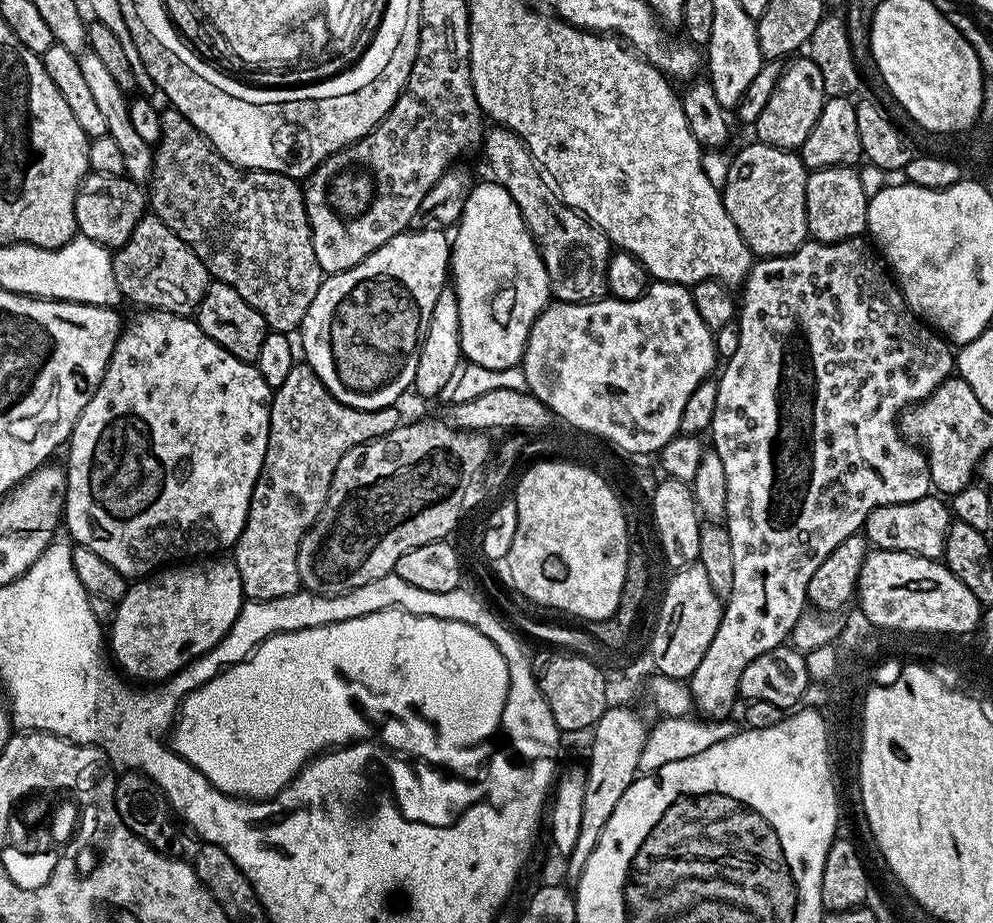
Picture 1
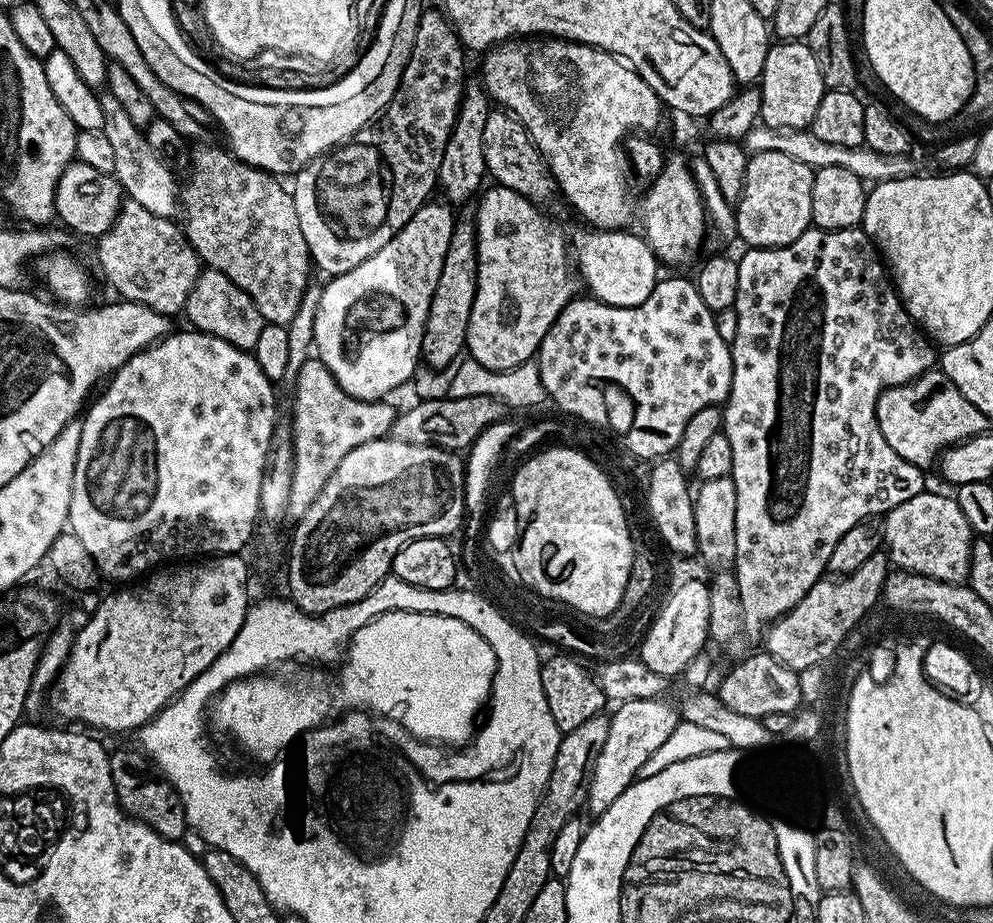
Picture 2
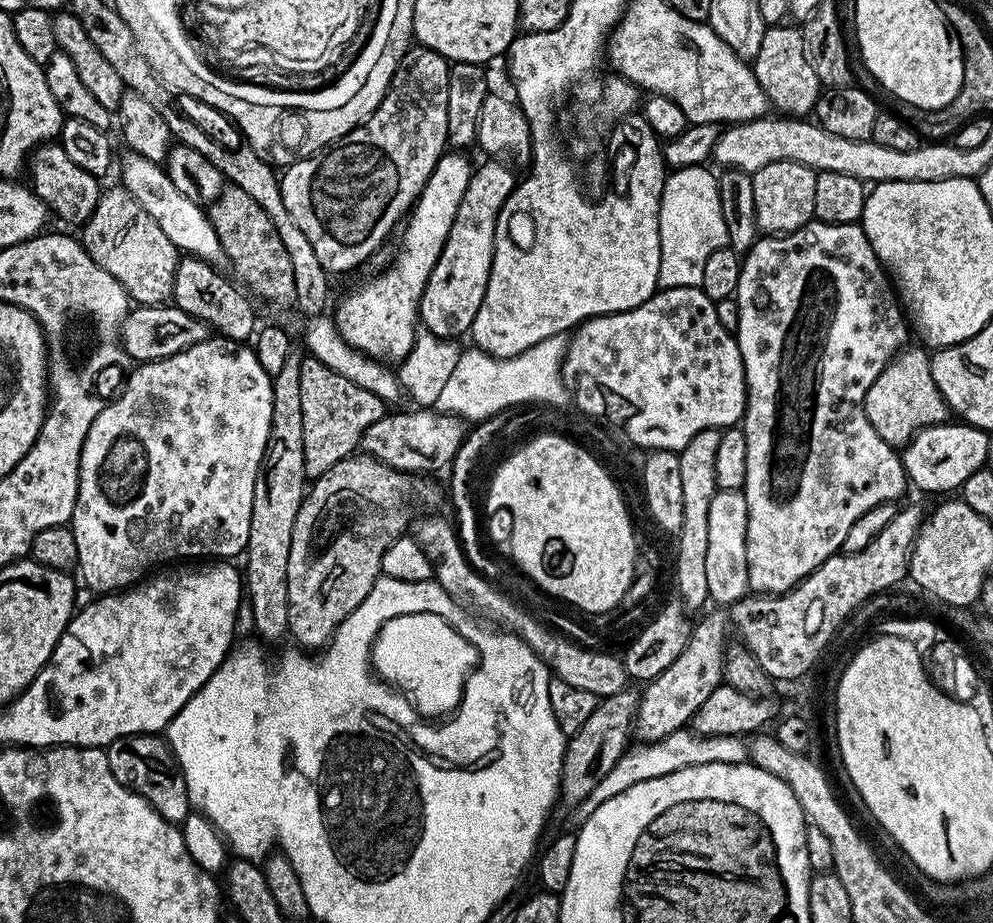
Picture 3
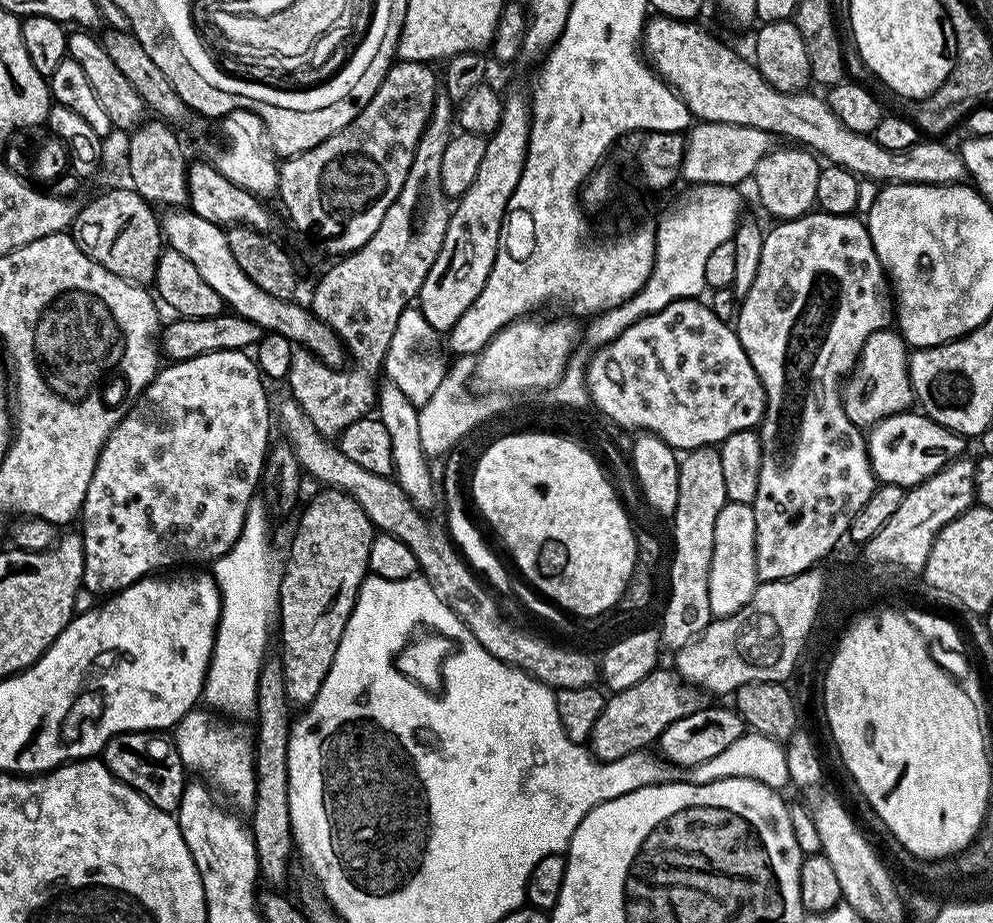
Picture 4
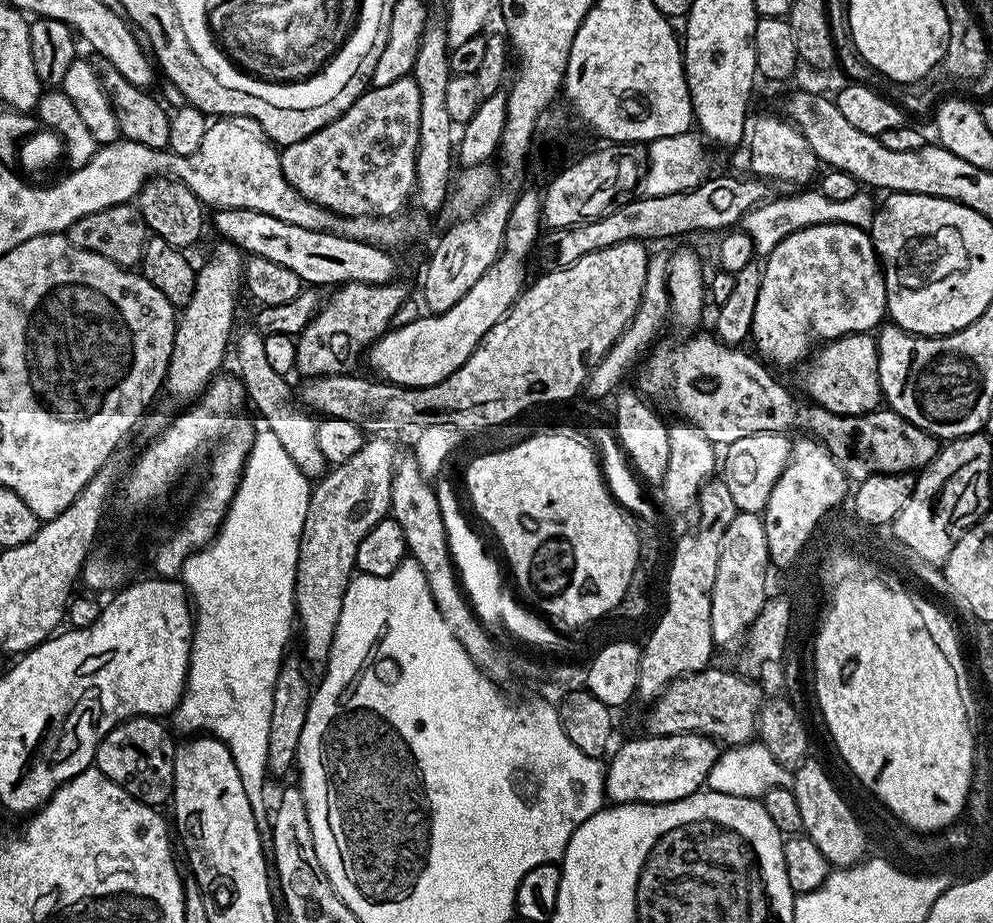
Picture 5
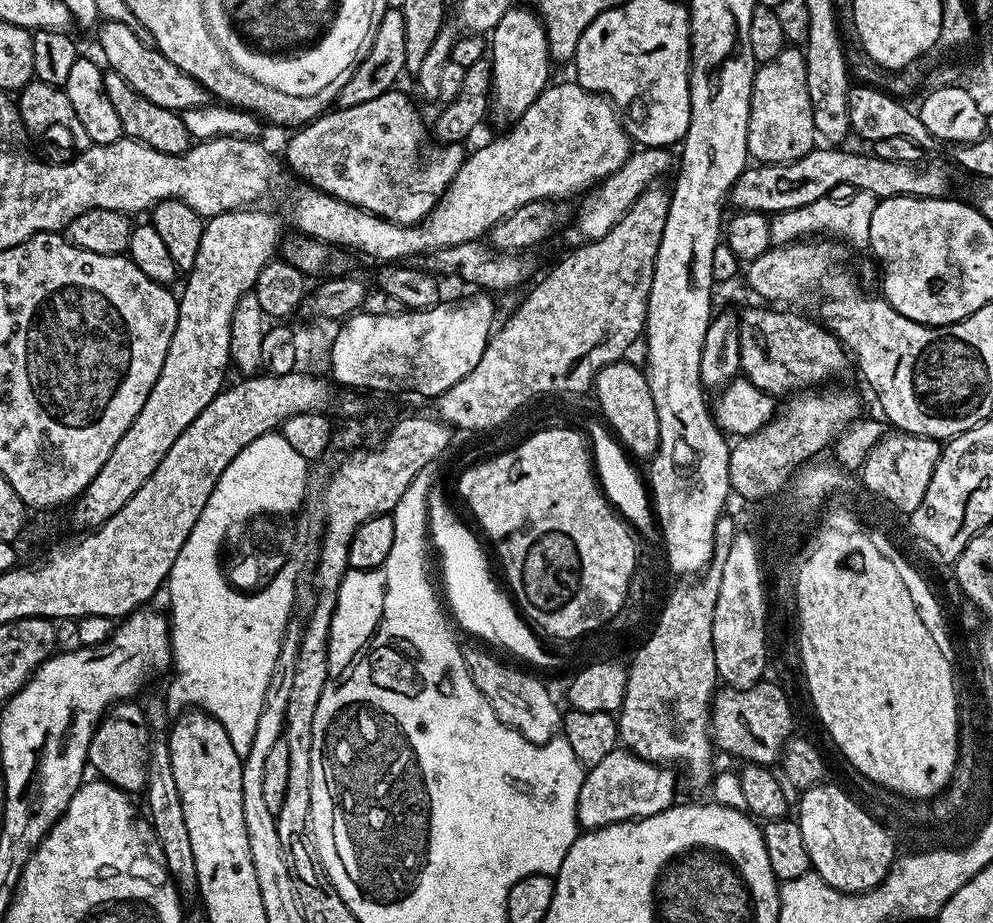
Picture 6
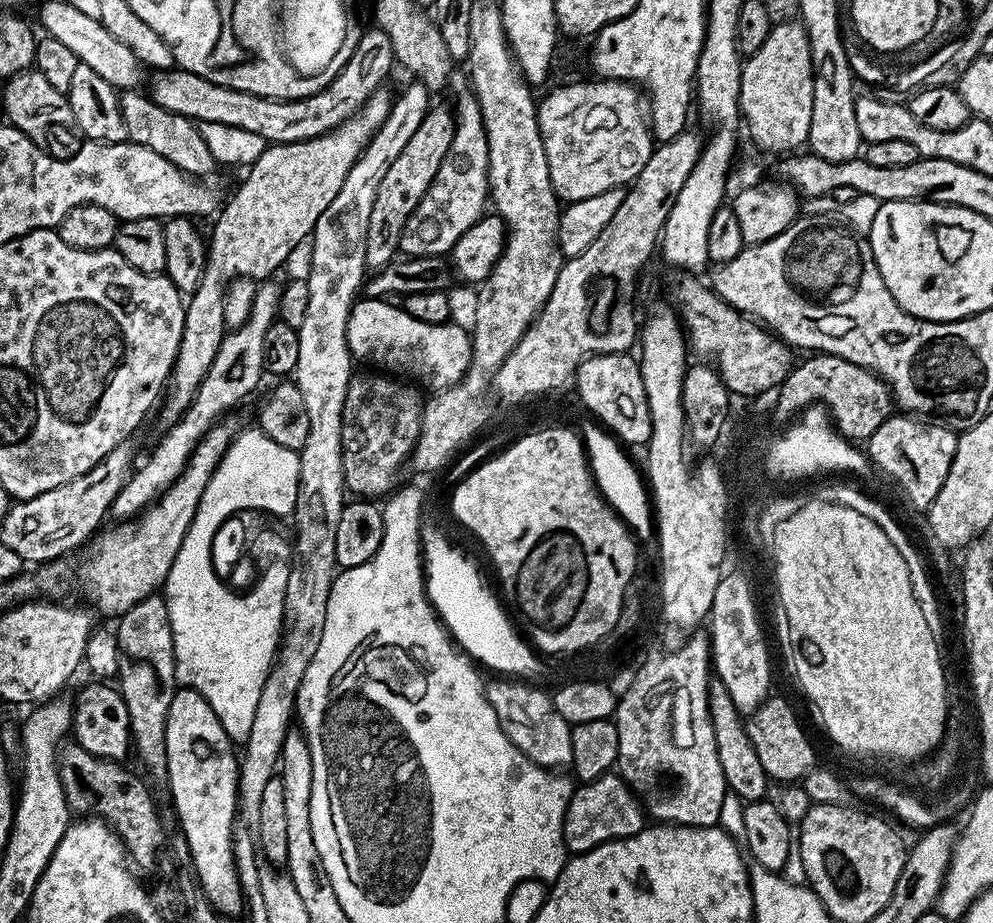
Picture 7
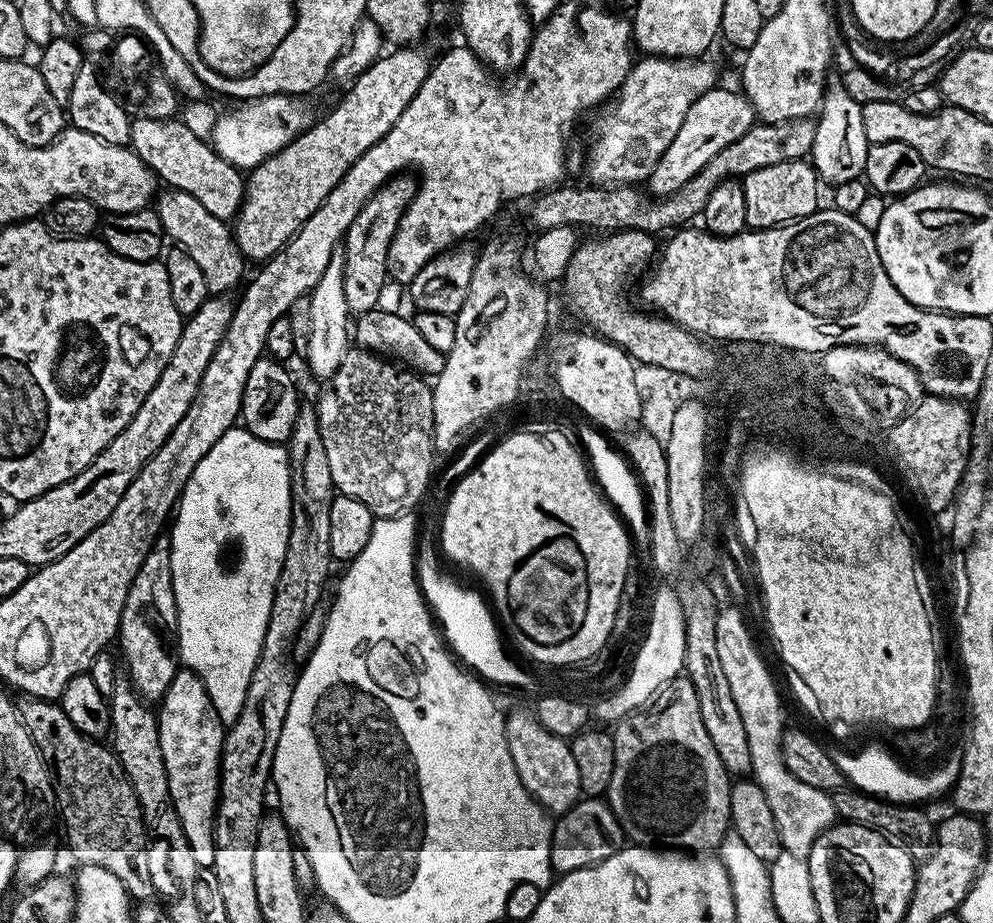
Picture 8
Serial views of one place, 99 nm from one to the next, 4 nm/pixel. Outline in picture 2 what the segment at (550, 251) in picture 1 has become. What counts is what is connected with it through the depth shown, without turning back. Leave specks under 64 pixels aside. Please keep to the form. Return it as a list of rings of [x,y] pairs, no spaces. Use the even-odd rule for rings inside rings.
[[[507,110],[489,111],[486,118],[486,127],[482,137],[482,146],[486,154],[486,166],[488,176],[491,177],[499,187],[509,188],[522,198],[532,201],[533,204],[541,206],[547,205],[547,200],[557,195],[558,189],[556,179],[552,176],[552,171],[548,169],[548,164],[544,161],[544,156],[534,146],[526,126],[517,116],[513,116]]]

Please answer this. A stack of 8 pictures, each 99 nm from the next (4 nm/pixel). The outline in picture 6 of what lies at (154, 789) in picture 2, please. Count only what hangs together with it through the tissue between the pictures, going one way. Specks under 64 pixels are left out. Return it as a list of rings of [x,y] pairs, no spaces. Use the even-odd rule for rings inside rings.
[[[122,700],[112,705],[104,713],[100,725],[94,730],[94,738],[90,738],[88,764],[97,777],[108,781],[114,787],[129,794],[143,793],[148,781],[148,763],[150,762],[150,746],[153,730],[148,724],[148,716],[143,707],[132,700]]]

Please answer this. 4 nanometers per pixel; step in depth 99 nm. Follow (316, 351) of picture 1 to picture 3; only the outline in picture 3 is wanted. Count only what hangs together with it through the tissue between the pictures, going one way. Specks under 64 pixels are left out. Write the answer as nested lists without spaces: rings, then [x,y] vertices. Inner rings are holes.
[[[456,150],[445,151],[444,155],[434,166],[426,186],[420,191],[410,215],[407,217],[408,229],[404,232],[404,249],[396,256],[396,261],[385,270],[381,276],[373,278],[369,284],[356,288],[334,311],[336,328],[342,338],[352,348],[371,356],[379,362],[401,362],[411,352],[411,346],[415,341],[416,329],[418,327],[418,302],[424,293],[426,282],[430,278],[430,270],[438,262],[442,254],[442,246],[450,234],[450,226],[454,222],[454,214],[458,214],[458,206],[462,202],[462,194],[466,194],[466,186],[470,182],[474,171],[474,164],[467,160],[467,155]]]

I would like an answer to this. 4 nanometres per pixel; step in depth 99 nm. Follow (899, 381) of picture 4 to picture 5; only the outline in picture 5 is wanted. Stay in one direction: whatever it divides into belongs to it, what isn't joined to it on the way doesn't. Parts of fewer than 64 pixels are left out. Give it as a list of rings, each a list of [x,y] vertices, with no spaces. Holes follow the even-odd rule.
[[[853,332],[850,336],[827,341],[807,361],[806,367],[808,373],[804,376],[804,388],[808,391],[807,399],[819,407],[839,416],[861,416],[881,407],[882,393],[875,335]]]

